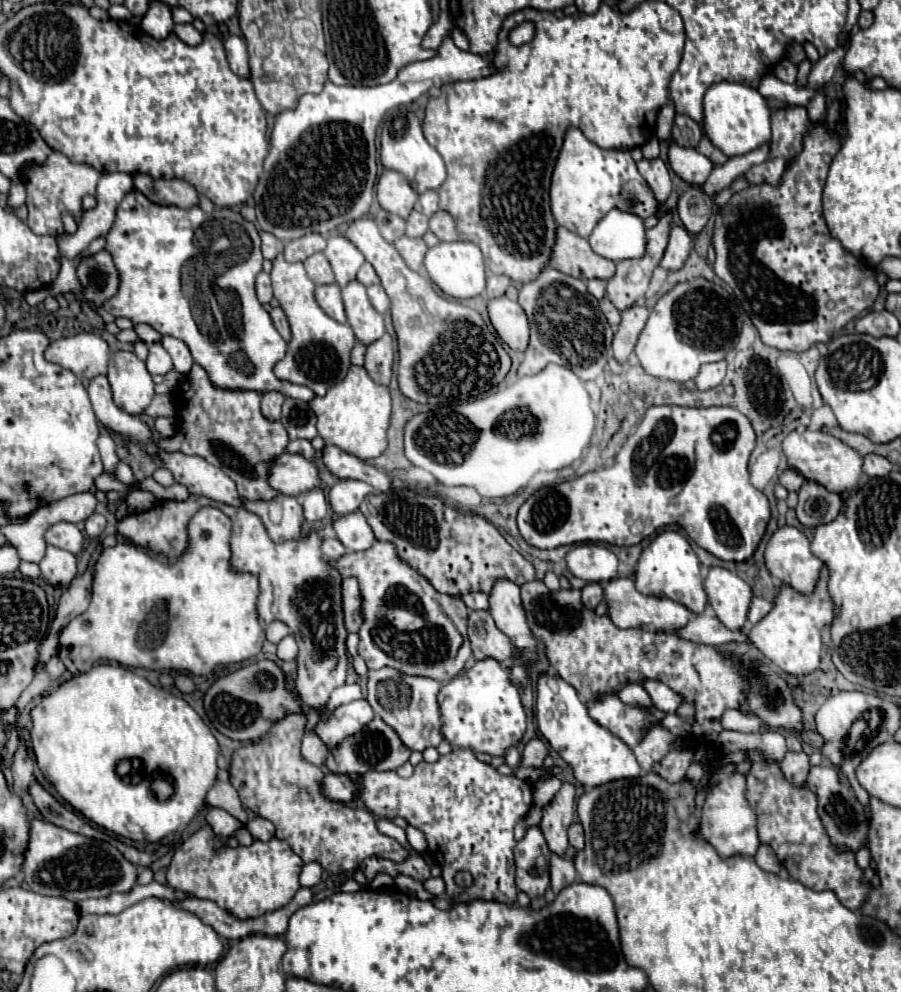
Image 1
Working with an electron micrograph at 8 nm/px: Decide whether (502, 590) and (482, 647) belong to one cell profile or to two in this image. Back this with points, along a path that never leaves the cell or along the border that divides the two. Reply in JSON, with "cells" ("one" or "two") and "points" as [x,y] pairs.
{"cells":"two","points":[[488,610],[497,628],[510,638],[514,649]]}

